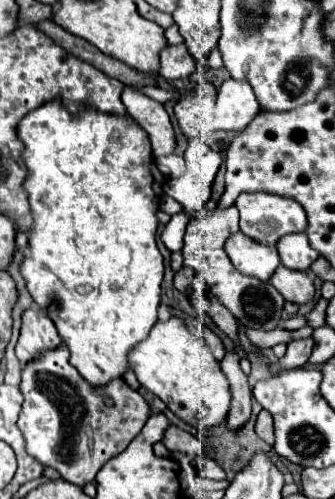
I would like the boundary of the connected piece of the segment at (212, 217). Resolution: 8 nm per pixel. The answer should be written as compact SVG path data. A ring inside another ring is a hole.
M235 207L229 209L199 209L185 231L185 245L183 245L183 265L193 267L197 271L197 277L201 277L201 281L205 281L205 285L209 287L209 291L233 313L235 319L239 319L241 325L249 325L253 329L275 329L279 319L281 319L281 311L283 311L283 295L267 281L259 281L253 277L247 277L243 273L239 273L233 263L229 261L227 253L225 253L225 241L239 231L239 211Z

